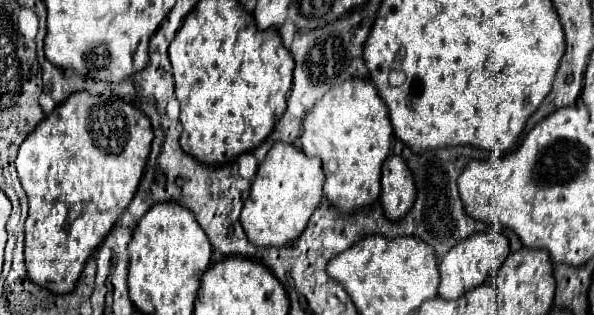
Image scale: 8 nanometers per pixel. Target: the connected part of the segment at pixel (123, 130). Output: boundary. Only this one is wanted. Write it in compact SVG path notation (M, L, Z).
M76 92L60 102L22 142L16 156L16 170L22 188L28 194L28 220L26 220L26 268L28 278L56 294L74 290L78 276L84 270L88 256L102 244L104 236L112 230L120 214L126 210L136 194L152 144L150 118L132 102L116 96L92 96Z

